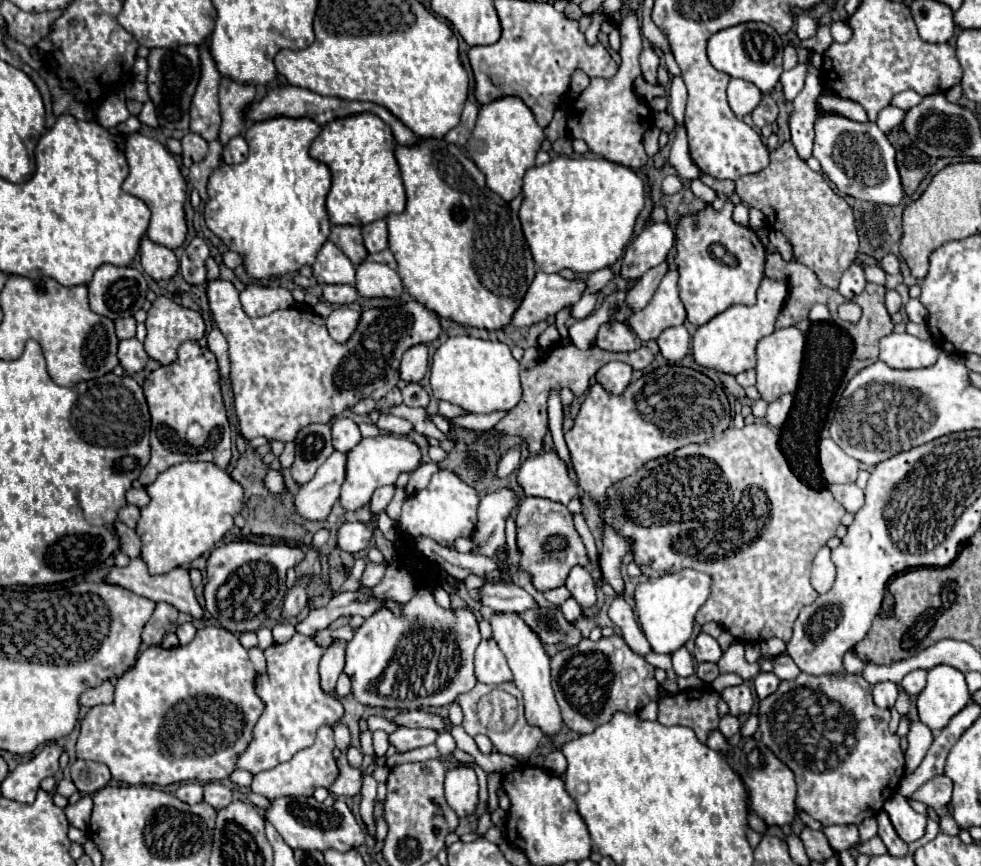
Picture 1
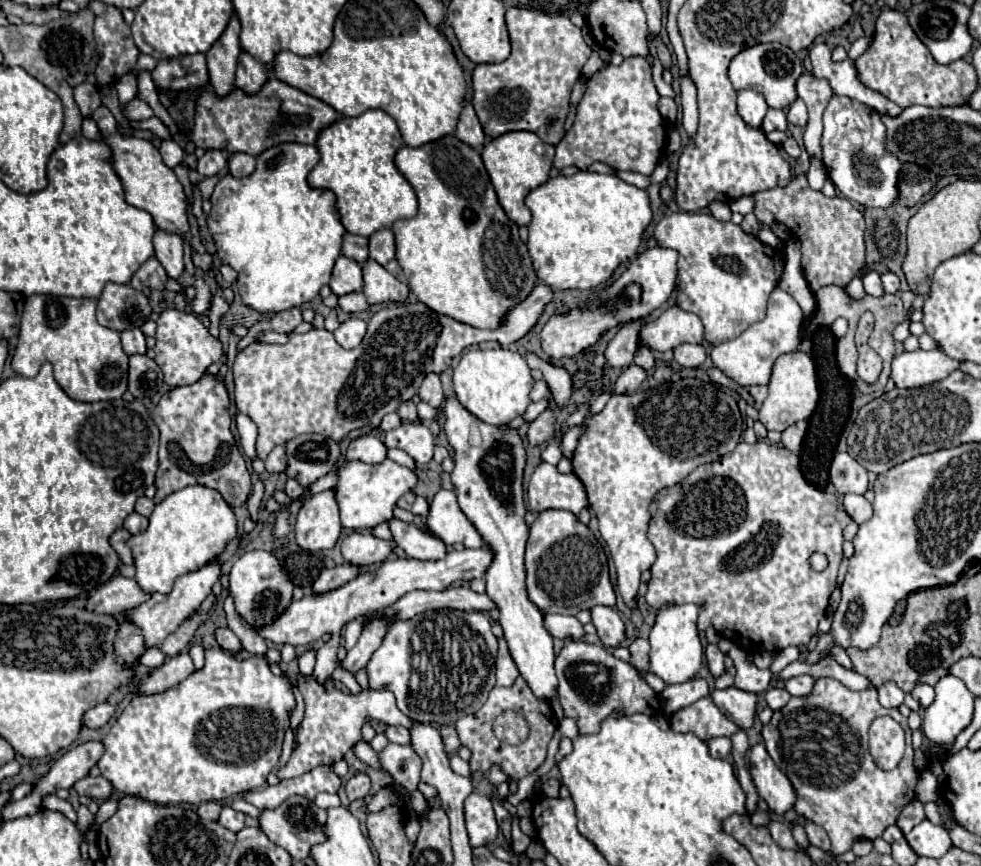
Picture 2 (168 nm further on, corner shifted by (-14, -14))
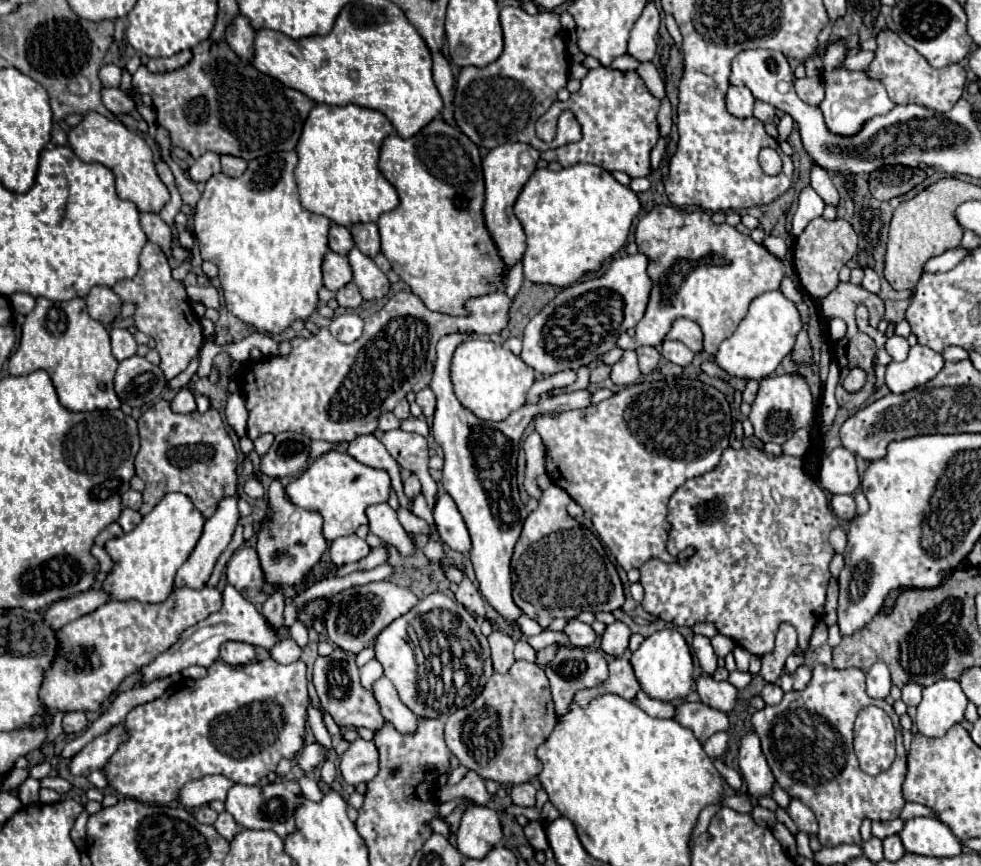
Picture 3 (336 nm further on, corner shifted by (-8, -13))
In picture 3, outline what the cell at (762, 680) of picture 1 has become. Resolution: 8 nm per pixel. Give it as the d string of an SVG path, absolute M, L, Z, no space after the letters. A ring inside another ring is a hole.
M766 683L766 687L762 689L762 699L766 701L766 705L778 705L782 701L782 695L784 691L776 683Z

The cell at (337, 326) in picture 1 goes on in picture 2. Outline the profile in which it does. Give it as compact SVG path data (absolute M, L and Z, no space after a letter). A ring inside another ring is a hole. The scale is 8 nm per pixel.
M348 318L334 330L336 342L348 350L356 348L362 342L364 334L366 334L366 322L360 318Z

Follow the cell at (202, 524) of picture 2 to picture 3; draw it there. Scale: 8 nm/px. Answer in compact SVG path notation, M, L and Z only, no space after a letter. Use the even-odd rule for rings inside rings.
M166 493L162 501L142 517L142 523L136 529L106 543L106 551L114 561L114 571L106 577L104 589L108 589L110 597L118 601L138 599L144 603L164 603L172 593L178 567L194 551L204 523L204 515L194 507L188 495Z

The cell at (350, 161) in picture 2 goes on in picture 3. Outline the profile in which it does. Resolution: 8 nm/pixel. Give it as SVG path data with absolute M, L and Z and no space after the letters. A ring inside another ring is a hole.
M316 105L296 147L296 183L304 209L348 229L356 223L376 223L382 213L396 209L400 205L398 191L378 169L380 147L392 129L392 123L374 109Z

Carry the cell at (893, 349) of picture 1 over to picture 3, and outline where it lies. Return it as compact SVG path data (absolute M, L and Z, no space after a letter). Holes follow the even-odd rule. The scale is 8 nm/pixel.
M924 345L910 349L908 359L892 361L886 367L886 385L892 393L906 393L934 379L944 367L944 357Z

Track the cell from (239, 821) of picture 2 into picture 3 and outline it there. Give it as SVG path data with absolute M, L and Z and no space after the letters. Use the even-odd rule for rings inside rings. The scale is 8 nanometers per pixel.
M224 811L224 813L218 815L214 827L216 827L216 831L218 831L224 839L228 839L228 841L232 841L232 837L234 837L234 835L238 833L238 829L240 829L240 827L236 825L234 817L232 817L228 811Z

